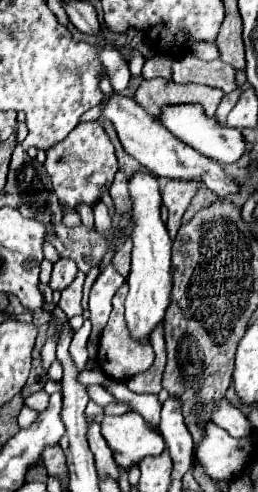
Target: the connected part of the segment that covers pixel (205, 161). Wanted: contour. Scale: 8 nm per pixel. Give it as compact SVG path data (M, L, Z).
M112 94L106 102L102 102L102 106L104 106L102 116L112 120L124 150L132 158L136 158L142 166L146 166L152 174L156 174L160 178L172 178L172 180L184 180L184 182L190 182L190 180L202 182L206 186L206 190L214 192L220 198L240 192L240 186L222 170L222 166L218 162L202 156L188 144L180 142L154 116L150 116L146 110L142 110L134 98Z

